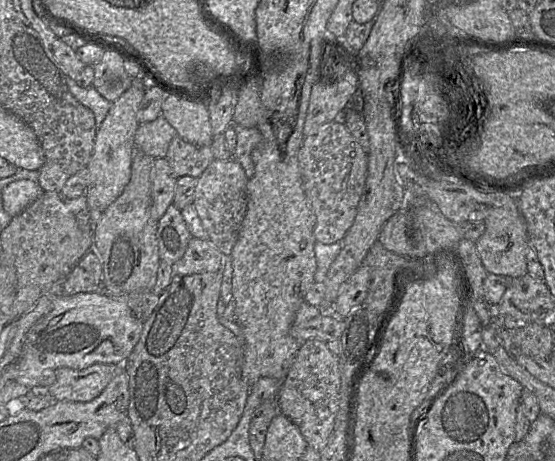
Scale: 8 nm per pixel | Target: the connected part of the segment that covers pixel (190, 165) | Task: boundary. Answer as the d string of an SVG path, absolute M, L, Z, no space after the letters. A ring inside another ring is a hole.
M176 135L170 142L166 159L177 178L198 178L215 158L210 145L197 146Z

